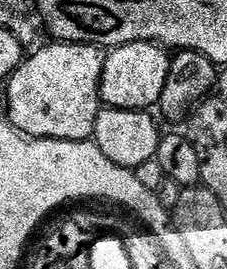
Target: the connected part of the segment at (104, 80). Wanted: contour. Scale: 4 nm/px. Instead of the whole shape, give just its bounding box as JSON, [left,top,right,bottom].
[101,42,171,110]

